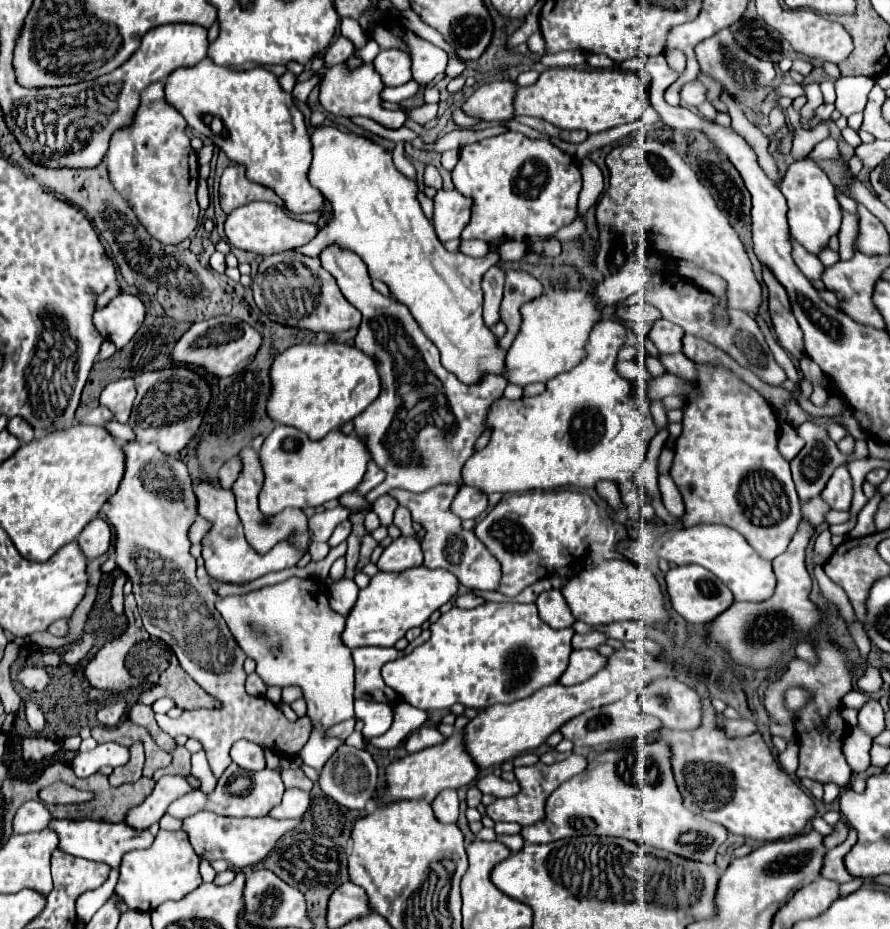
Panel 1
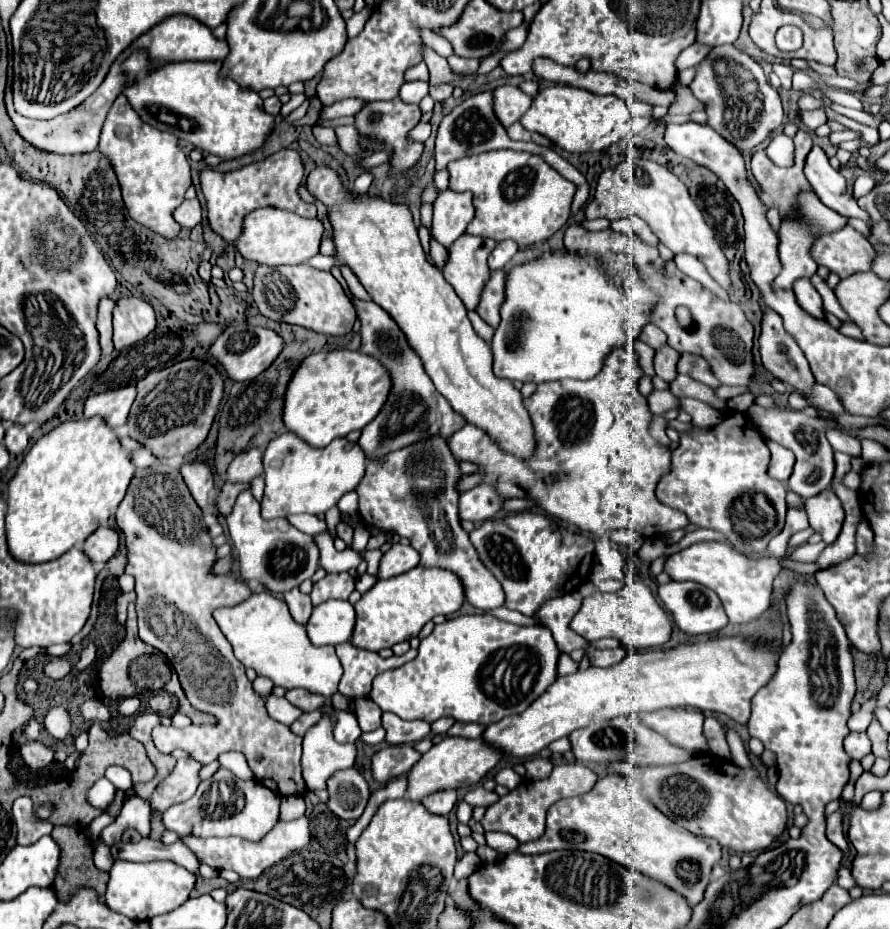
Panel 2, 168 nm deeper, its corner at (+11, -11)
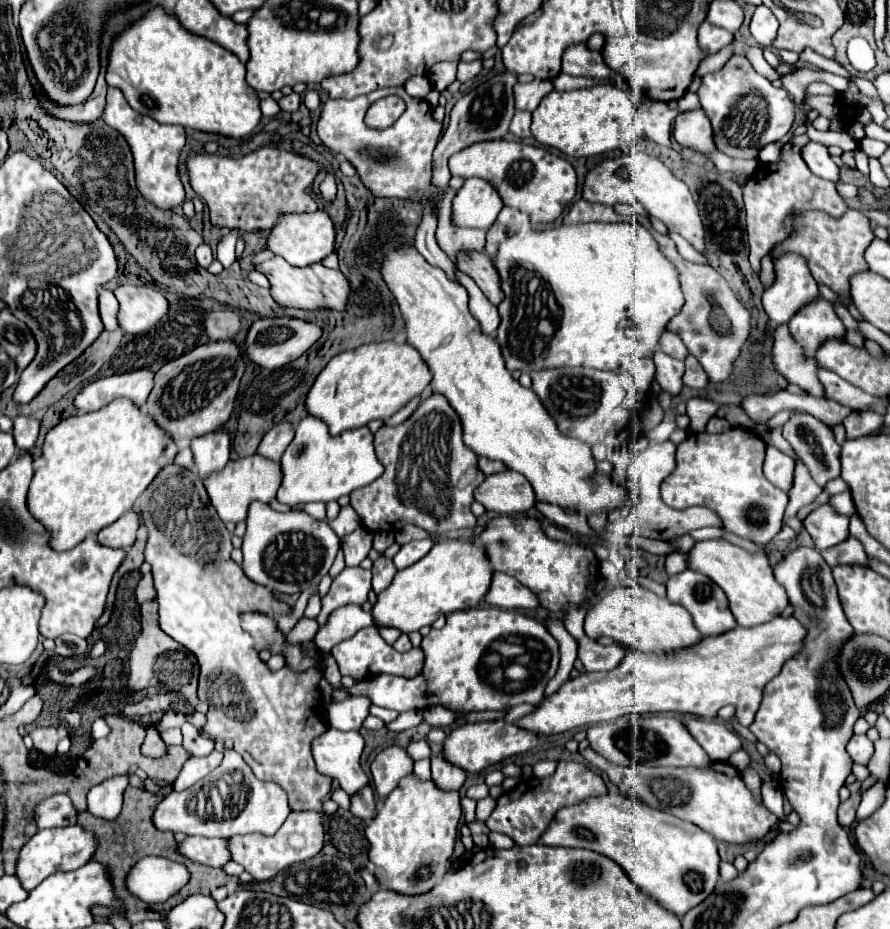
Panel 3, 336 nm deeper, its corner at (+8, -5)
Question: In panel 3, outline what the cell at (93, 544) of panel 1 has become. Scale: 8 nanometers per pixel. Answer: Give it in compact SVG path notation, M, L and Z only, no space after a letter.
M129 510L127 514L123 514L123 518L119 518L119 522L113 522L111 526L103 528L97 534L97 540L103 546L111 546L111 548L129 548L135 542L135 532L141 524L141 518L135 510Z

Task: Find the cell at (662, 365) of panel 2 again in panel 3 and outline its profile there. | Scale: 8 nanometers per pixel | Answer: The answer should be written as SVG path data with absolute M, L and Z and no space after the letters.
M657 350L653 354L653 360L655 360L655 366L657 366L657 382L663 390L667 390L671 396L679 394L681 388L683 388L683 370L685 370L685 362L683 360L677 360L677 358L671 358L667 354L663 354L661 350Z

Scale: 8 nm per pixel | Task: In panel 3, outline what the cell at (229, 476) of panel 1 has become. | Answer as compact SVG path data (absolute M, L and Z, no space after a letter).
M293 424L273 426L263 436L263 442L259 442L257 454L263 454L263 458L271 458L271 462L279 462L283 450L289 446L291 438L293 438Z

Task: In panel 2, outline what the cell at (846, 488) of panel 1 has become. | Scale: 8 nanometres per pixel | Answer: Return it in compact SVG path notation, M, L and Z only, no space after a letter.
M824 490L806 500L806 512L810 518L810 528L818 532L826 544L832 544L844 522L844 508L838 496L832 490Z

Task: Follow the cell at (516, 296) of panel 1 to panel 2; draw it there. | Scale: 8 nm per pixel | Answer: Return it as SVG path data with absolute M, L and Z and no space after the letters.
M492 270L480 294L480 304L476 306L476 312L494 328L500 322L500 304L504 302L504 280L506 280L504 270Z

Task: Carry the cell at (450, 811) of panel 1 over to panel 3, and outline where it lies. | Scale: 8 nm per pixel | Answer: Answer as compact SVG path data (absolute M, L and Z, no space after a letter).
M441 754L431 756L431 782L435 782L435 786L439 786L439 790L447 790L447 792L459 790L465 782L465 776L467 774L461 768L445 762L441 758Z

